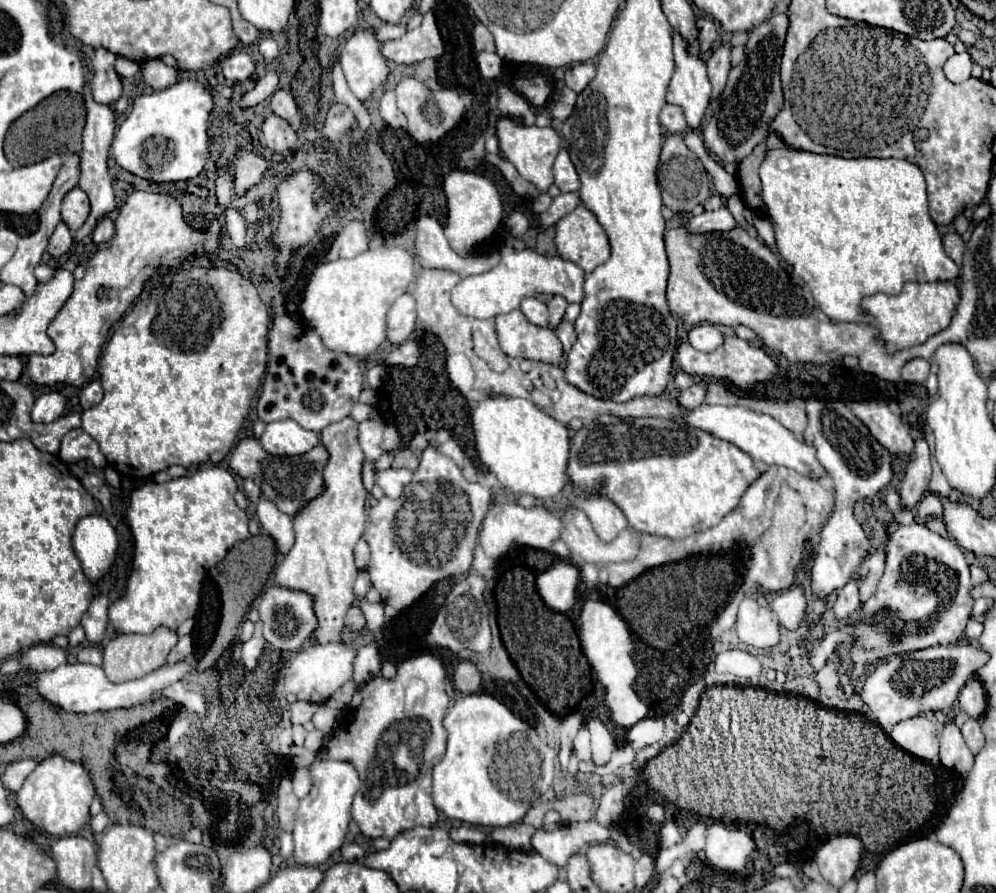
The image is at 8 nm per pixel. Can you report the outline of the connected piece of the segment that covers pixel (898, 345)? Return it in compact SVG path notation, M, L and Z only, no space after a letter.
M908 282L904 284L902 292L896 296L886 294L874 294L862 300L862 308L866 314L874 318L874 326L878 330L878 338L884 342L886 352L894 354L898 350L912 348L916 344L924 344L930 336L944 330L954 310L960 302L960 292L954 282Z

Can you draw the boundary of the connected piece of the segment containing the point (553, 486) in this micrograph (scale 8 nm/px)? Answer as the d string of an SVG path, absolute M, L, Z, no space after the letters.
M508 396L480 400L472 408L472 428L480 460L496 474L506 492L528 494L544 502L558 496L568 484L568 426L544 414L530 400Z

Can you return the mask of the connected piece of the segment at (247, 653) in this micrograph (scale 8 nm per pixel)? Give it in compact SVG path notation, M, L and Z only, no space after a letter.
M258 621L252 640L244 642L244 646L242 646L242 660L244 660L246 668L256 668L258 666L258 660L260 660L260 654L262 654L262 648L265 644L265 640L262 638L262 628L262 622Z

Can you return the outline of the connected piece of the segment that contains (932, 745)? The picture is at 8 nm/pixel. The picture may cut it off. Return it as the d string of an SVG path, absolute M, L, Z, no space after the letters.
M914 716L898 722L890 738L906 752L930 764L938 762L938 730L926 716Z

